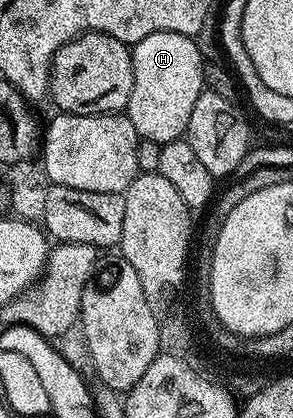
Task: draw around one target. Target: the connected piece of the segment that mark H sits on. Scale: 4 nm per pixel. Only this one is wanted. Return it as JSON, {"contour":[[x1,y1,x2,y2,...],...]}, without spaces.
{"contour":[[150,33,150,37,142,37,131,48,132,52,132,88,130,101,126,108,128,119,134,125,141,140,149,139,159,145,181,138,187,132,190,113,194,111,194,101,198,101,204,86,204,64,206,56,200,52,197,40,182,33]]}

